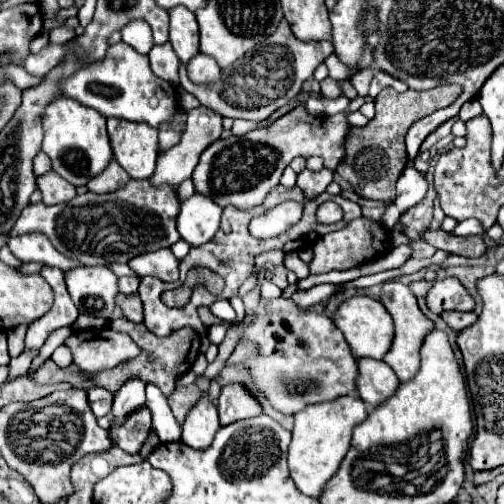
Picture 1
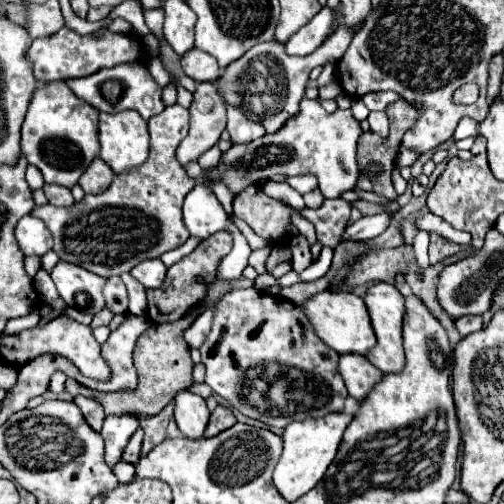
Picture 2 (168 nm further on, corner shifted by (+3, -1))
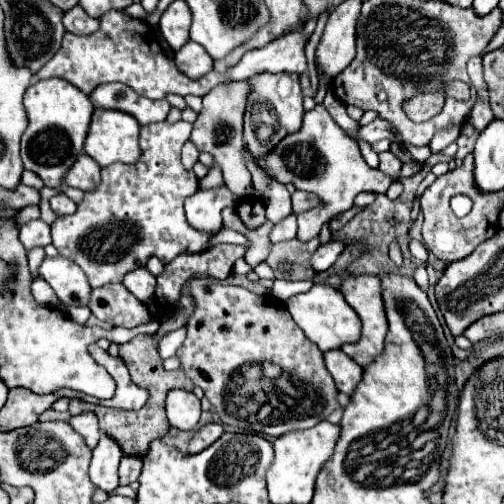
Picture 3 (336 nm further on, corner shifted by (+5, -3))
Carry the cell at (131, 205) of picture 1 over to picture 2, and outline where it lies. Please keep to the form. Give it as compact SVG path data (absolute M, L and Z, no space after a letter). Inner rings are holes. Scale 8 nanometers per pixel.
M180 104L168 106L162 114L148 120L148 130L154 132L154 140L150 140L150 156L148 160L132 170L130 174L116 174L112 186L102 194L86 194L80 202L74 202L68 208L58 208L52 204L34 206L30 216L40 218L46 228L54 236L54 252L64 262L74 262L98 276L110 278L120 276L122 272L130 272L138 262L148 258L160 258L164 252L178 248L188 240L186 228L182 226L182 200L194 188L194 180L186 176L186 170L178 166L174 158L174 150L178 142L188 134L188 110Z

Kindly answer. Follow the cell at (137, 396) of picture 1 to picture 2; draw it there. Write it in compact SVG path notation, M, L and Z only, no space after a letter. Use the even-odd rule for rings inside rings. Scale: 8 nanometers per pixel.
M116 414L116 416L106 416L104 426L100 430L104 442L106 442L106 452L104 460L108 466L116 464L120 460L122 450L126 448L126 442L138 428L138 418L134 414Z

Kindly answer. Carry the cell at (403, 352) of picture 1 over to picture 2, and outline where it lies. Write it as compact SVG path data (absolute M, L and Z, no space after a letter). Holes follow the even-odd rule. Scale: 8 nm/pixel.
M378 282L378 284L368 288L364 302L366 302L366 308L370 312L370 320L372 320L376 338L378 338L378 344L374 346L374 350L370 350L370 354L366 354L366 358L386 374L400 372L406 364L404 340L402 340L402 320L404 320L404 314L406 314L406 298L398 292L396 286L386 284L386 282Z

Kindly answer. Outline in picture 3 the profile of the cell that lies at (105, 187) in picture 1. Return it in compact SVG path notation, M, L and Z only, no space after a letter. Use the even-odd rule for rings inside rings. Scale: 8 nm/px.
M80 154L76 158L76 162L72 164L72 168L66 172L66 176L62 178L62 182L66 186L88 192L88 190L96 188L96 184L100 184L100 166L92 164L92 160L88 160L88 156Z

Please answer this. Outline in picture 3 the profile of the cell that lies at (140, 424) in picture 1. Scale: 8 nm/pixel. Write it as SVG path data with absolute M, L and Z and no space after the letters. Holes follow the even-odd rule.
M122 456L122 462L120 462L120 470L118 470L118 484L120 486L128 486L132 484L134 480L138 480L140 476L140 470L142 470L142 460L136 460L136 456Z

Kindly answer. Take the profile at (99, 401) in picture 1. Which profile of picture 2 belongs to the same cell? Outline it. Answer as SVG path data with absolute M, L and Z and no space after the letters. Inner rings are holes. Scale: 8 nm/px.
M76 396L74 402L80 406L86 422L88 422L96 432L100 432L102 422L104 422L104 416L106 416L106 414L104 414L104 406L102 406L100 402L96 402L96 400L86 398L86 396Z

